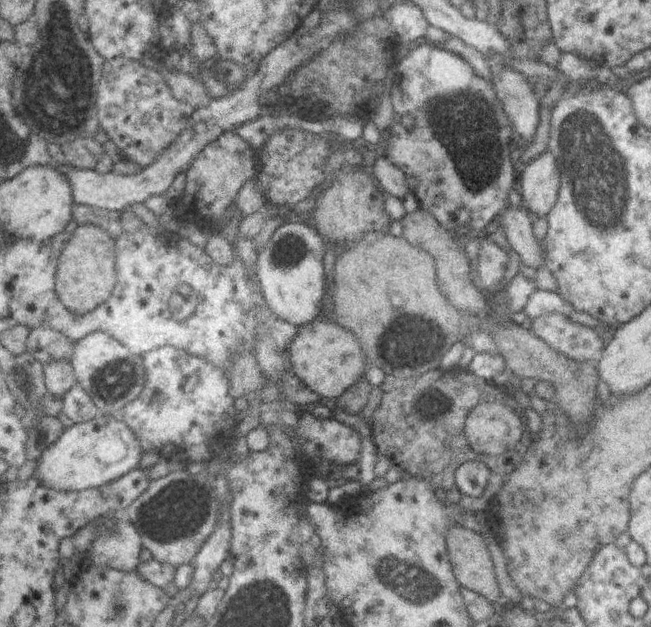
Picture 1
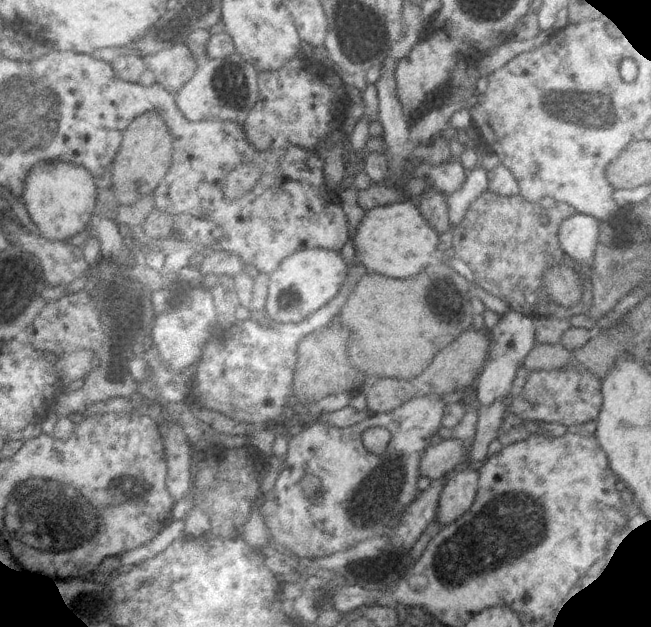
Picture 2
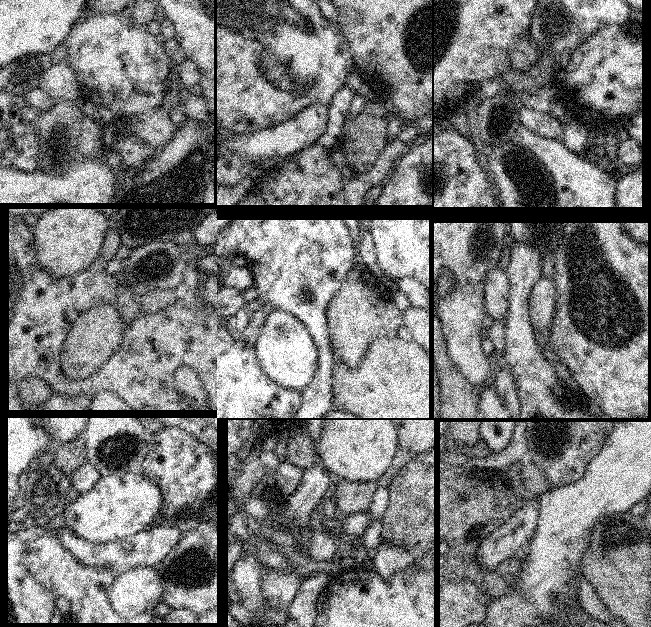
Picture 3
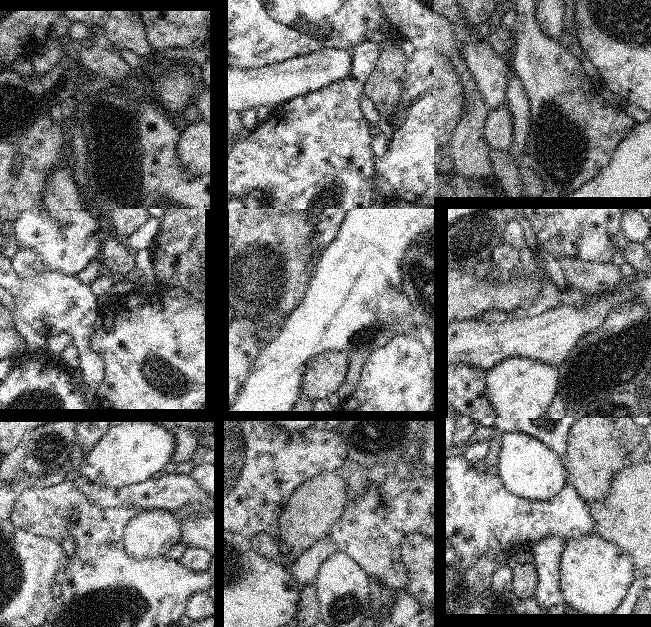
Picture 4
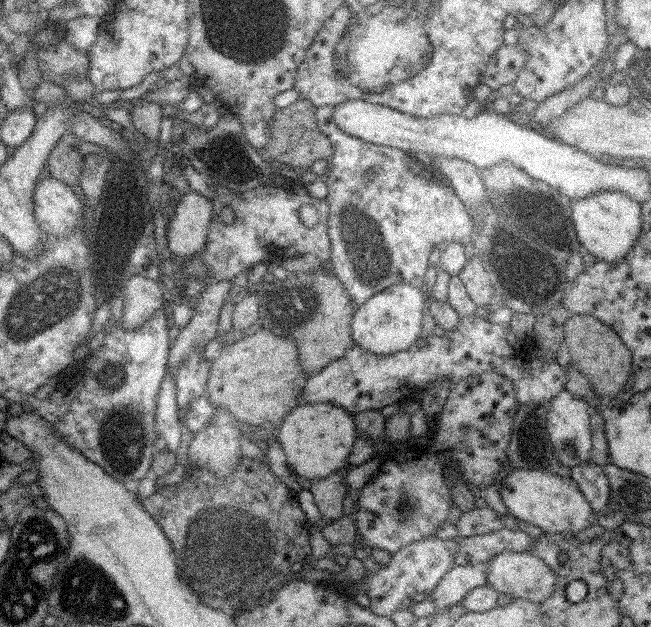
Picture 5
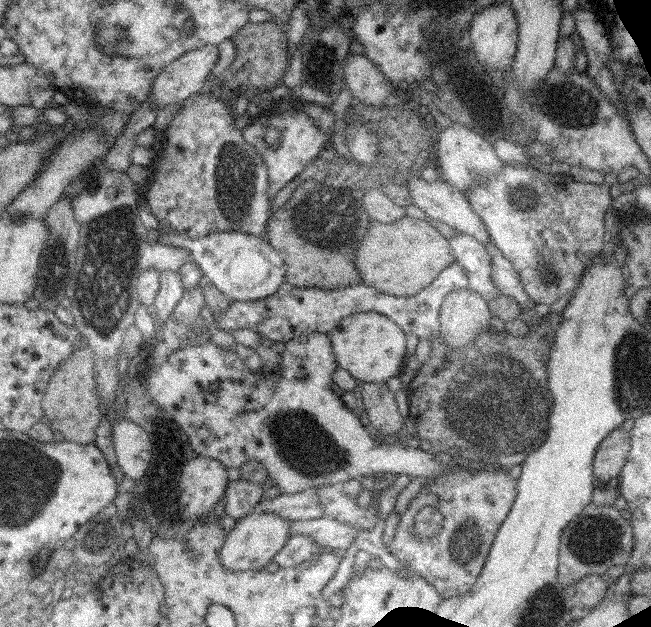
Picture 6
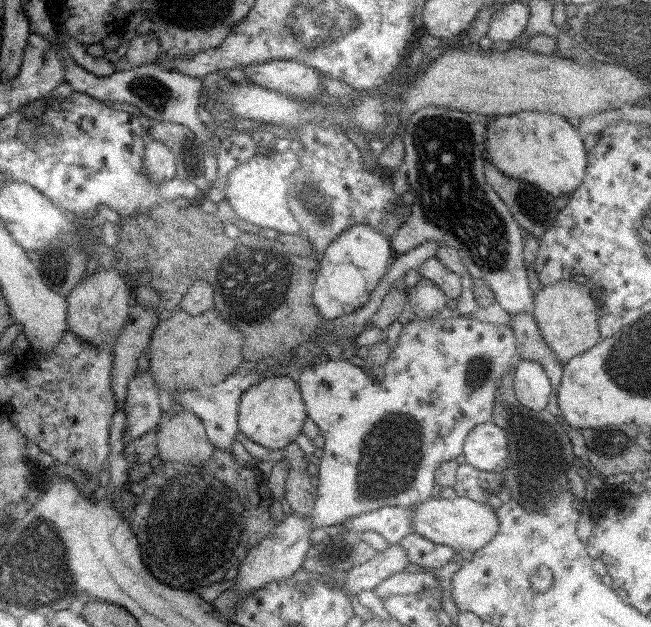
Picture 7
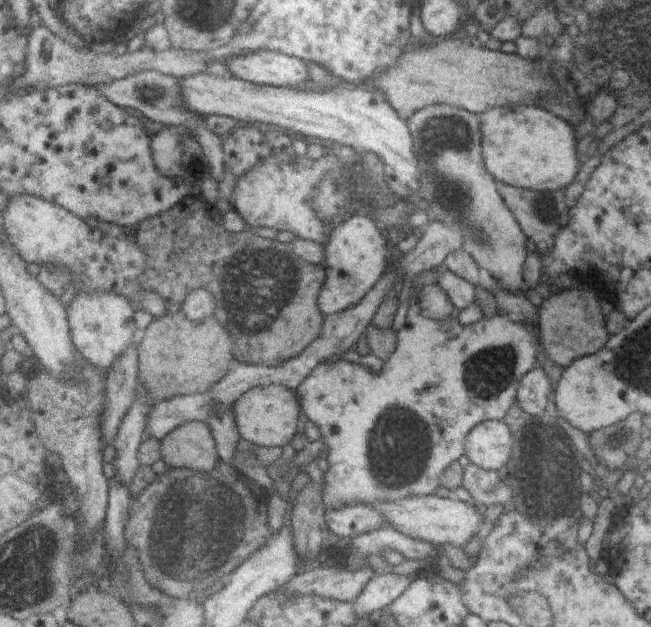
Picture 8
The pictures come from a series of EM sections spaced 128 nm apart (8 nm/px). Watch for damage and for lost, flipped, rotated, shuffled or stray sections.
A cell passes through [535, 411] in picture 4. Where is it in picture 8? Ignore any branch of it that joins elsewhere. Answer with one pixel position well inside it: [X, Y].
[528, 148]

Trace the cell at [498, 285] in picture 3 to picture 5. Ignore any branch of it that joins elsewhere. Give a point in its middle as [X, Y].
[185, 236]

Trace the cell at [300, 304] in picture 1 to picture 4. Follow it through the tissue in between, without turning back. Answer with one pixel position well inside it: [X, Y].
[528, 469]

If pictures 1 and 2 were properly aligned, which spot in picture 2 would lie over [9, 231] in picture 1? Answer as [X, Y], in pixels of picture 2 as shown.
[56, 149]

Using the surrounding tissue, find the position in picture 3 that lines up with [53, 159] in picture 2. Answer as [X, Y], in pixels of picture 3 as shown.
[31, 273]

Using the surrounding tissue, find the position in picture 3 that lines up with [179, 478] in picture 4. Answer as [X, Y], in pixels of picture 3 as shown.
[172, 531]

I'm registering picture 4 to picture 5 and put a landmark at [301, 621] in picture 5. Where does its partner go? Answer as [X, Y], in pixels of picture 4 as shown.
[156, 349]

